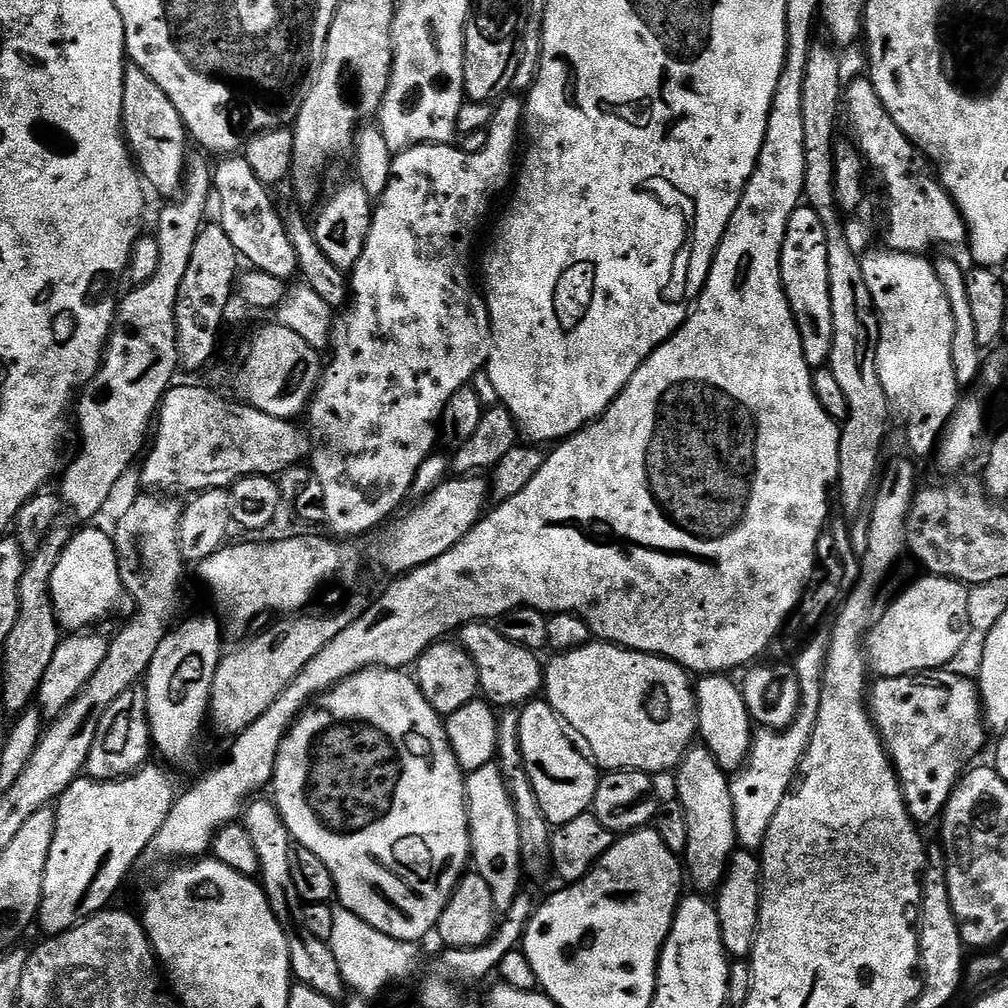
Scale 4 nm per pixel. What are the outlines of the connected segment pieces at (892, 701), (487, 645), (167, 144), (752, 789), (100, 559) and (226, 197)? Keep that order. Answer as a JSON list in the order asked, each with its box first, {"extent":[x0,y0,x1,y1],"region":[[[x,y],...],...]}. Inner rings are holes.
[{"extent":[866,667,990,826],"region":[[[943,667],[932,668],[928,672],[911,672],[909,676],[885,676],[871,685],[866,696],[872,719],[876,721],[884,749],[888,751],[896,771],[908,812],[920,826],[935,825],[943,817],[950,794],[990,736],[989,729],[985,727],[977,681],[971,675],[959,676],[948,671],[952,670]]]},{"extent":[458,622,545,710],"region":[[[488,622],[465,624],[458,632],[458,643],[470,654],[478,670],[483,699],[500,710],[516,710],[537,699],[544,686],[545,665],[535,651],[510,642],[499,627]],[[460,636],[460,637],[459,637]]]},{"extent":[122,63,190,198],"region":[[[129,63],[124,69],[122,122],[124,138],[147,187],[151,191],[153,188],[160,196],[168,196],[164,198],[179,196],[186,183],[186,169],[190,159],[188,129],[184,127],[174,102],[166,98],[164,91],[152,81],[146,70],[134,63]]]},{"extent":[730,636,828,850],"region":[[[816,636],[800,648],[794,660],[796,676],[800,680],[800,712],[796,721],[783,730],[760,730],[753,735],[752,749],[743,766],[731,777],[730,798],[734,798],[734,830],[736,842],[744,850],[760,850],[764,847],[766,830],[782,806],[782,798],[792,788],[796,771],[808,749],[812,731],[818,718],[820,705],[820,679],[824,677],[824,663],[828,657],[828,636]]]},{"extent":[52,526,126,634],"region":[[[84,526],[79,529],[73,535],[72,541],[64,547],[64,553],[62,558],[58,558],[58,566],[54,566],[54,578],[52,579],[52,601],[54,602],[54,610],[56,611],[56,621],[60,624],[61,629],[65,633],[75,634],[77,632],[83,632],[85,630],[91,629],[93,626],[99,625],[96,624],[99,620],[104,620],[116,607],[120,604],[120,599],[125,599],[126,593],[124,591],[124,583],[120,577],[120,559],[116,556],[116,541],[111,535],[108,536],[100,528],[92,528],[96,526]]]},{"extent":[213,157,298,281],"region":[[[225,157],[218,163],[213,169],[213,191],[220,202],[218,222],[229,235],[236,252],[247,263],[249,261],[255,271],[291,281],[298,272],[297,254],[286,234],[277,203],[269,194],[269,187],[254,174],[247,157]]]}]

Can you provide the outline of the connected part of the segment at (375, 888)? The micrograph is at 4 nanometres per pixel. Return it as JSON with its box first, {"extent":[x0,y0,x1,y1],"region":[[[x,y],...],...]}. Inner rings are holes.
{"extent":[270,668,472,944],"region":[[[364,668],[342,683],[335,684],[329,692],[320,693],[300,713],[278,750],[278,762],[270,785],[271,791],[276,791],[275,806],[293,841],[299,847],[318,854],[318,858],[326,862],[326,870],[330,870],[334,878],[335,899],[339,907],[350,910],[367,924],[374,926],[374,930],[382,930],[382,934],[395,940],[405,940],[408,944],[416,944],[423,936],[433,935],[438,918],[442,918],[442,910],[446,910],[446,902],[450,902],[458,882],[469,871],[472,858],[468,799],[464,797],[466,773],[458,766],[458,758],[450,746],[444,726],[445,721],[432,709],[430,702],[426,702],[422,690],[407,671],[395,668]]]}

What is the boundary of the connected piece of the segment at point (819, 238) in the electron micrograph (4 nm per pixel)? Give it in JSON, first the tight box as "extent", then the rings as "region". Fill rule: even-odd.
{"extent":[780,206,834,370],"region":[[[801,206],[790,214],[786,238],[780,255],[780,277],[784,293],[792,307],[796,325],[802,338],[802,350],[808,367],[816,370],[827,365],[834,338],[834,322],[830,310],[830,282],[826,262],[826,230],[822,218],[813,208]]]}

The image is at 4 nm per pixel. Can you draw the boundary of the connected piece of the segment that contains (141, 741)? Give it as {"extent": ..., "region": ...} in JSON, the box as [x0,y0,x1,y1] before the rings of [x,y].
{"extent":[86,687,153,780],"region":[[[143,687],[127,688],[114,702],[98,726],[98,738],[90,750],[86,769],[93,780],[122,780],[132,776],[149,763],[148,755],[153,755],[152,728],[148,724],[148,693]]]}

